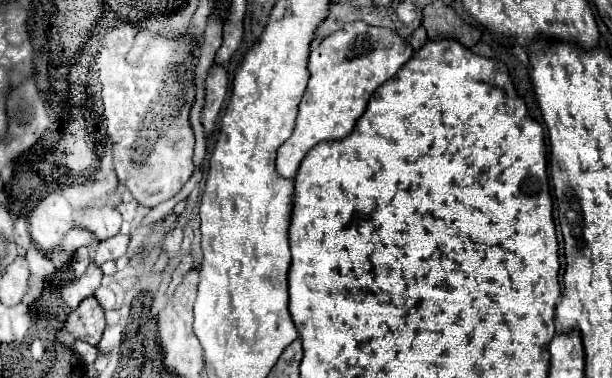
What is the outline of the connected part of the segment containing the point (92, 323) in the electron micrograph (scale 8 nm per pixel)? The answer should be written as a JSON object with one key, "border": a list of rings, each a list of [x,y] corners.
{"border":[[[86,297],[66,317],[62,331],[70,333],[78,341],[98,345],[98,341],[102,339],[104,327],[106,327],[106,321],[104,321],[104,311],[102,311],[100,303],[96,301],[96,297]]]}

